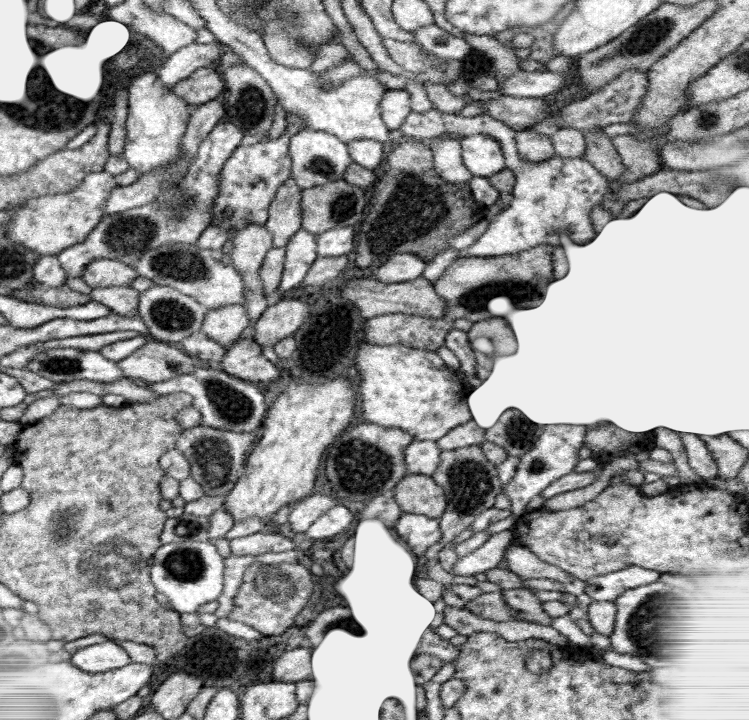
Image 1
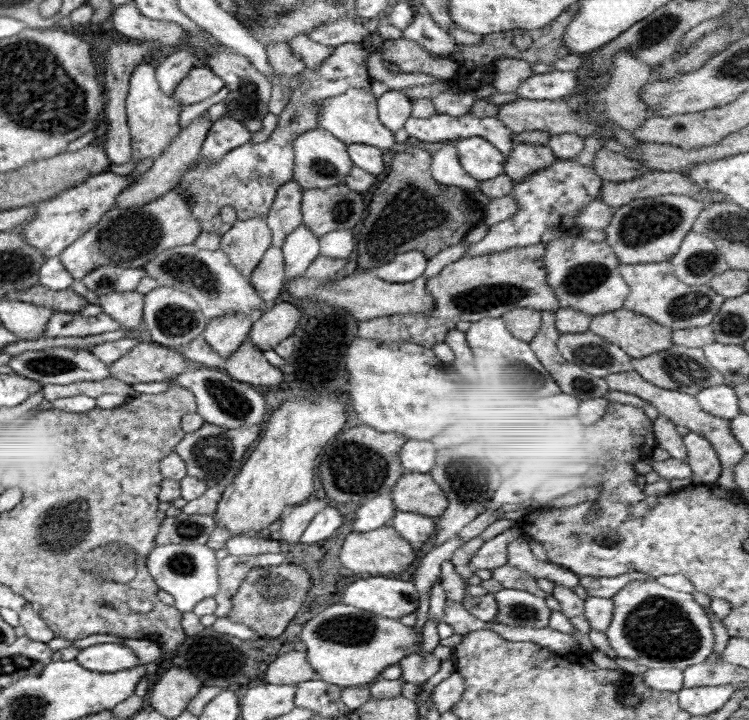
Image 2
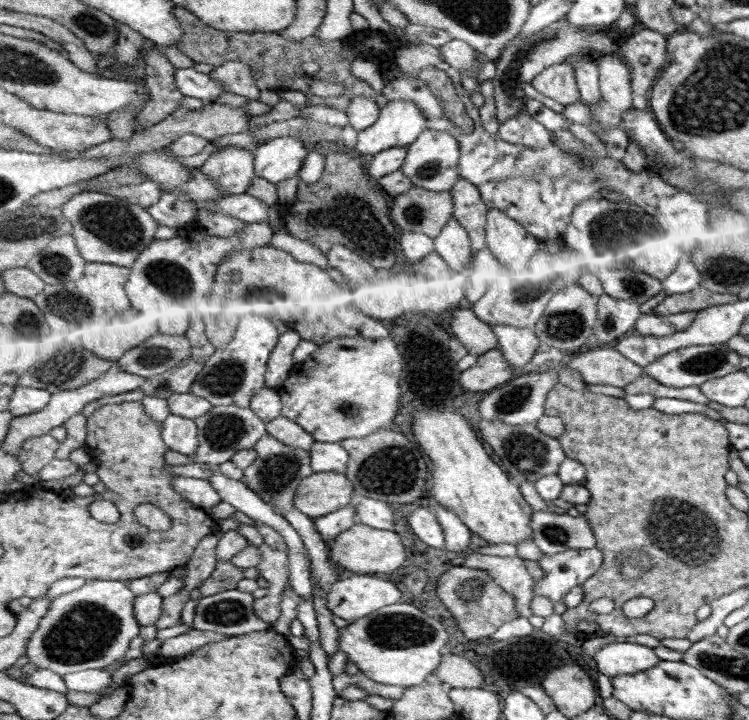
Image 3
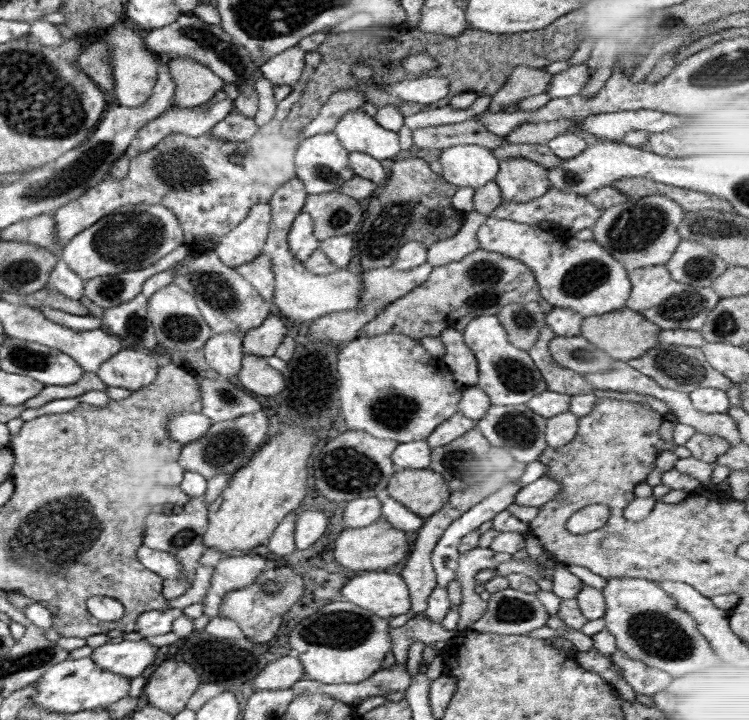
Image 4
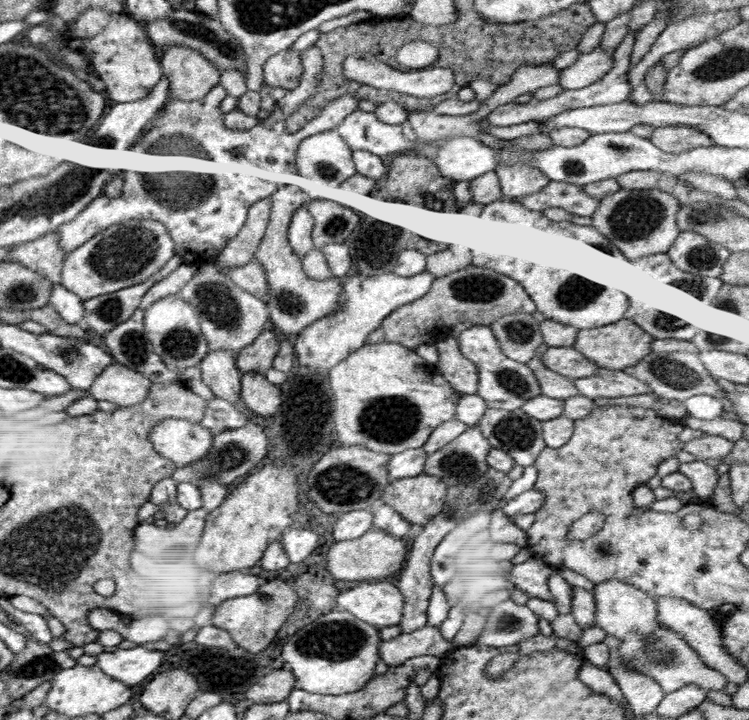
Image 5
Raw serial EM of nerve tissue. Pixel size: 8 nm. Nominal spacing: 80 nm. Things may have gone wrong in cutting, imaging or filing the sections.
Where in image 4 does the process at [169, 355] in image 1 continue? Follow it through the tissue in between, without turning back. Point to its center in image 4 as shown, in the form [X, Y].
[129, 369]

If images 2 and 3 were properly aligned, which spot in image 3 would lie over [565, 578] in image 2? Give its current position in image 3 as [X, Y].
[177, 579]

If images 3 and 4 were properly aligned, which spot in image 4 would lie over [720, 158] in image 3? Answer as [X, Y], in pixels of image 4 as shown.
[34, 159]

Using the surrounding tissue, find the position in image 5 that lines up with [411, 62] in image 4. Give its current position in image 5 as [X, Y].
[413, 55]

